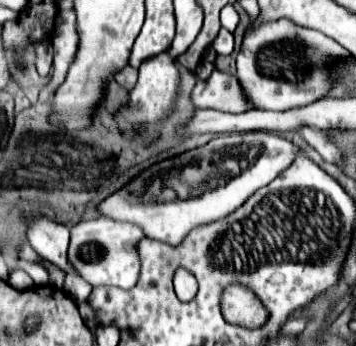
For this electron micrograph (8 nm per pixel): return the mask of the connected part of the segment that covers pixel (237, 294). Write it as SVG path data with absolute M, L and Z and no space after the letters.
M231 283L223 289L221 311L227 323L243 329L261 329L269 319L269 313L259 297L241 283Z

